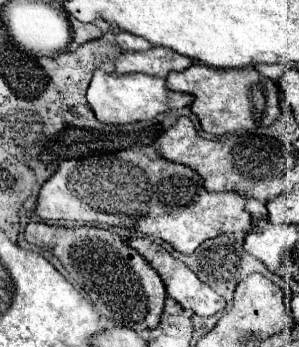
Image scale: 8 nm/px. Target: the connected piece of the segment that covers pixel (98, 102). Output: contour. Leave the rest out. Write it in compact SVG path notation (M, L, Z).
M96 70L92 76L92 82L86 92L86 100L96 116L98 122L102 124L134 124L142 120L152 120L154 116L174 110L174 108L184 108L194 102L190 94L180 94L180 92L168 92L166 80L164 78L154 78L148 74L104 74L102 70Z

